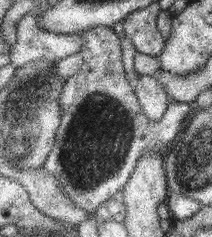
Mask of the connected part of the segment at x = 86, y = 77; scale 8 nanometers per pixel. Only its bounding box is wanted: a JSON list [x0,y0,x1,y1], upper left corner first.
[41,26,191,213]

